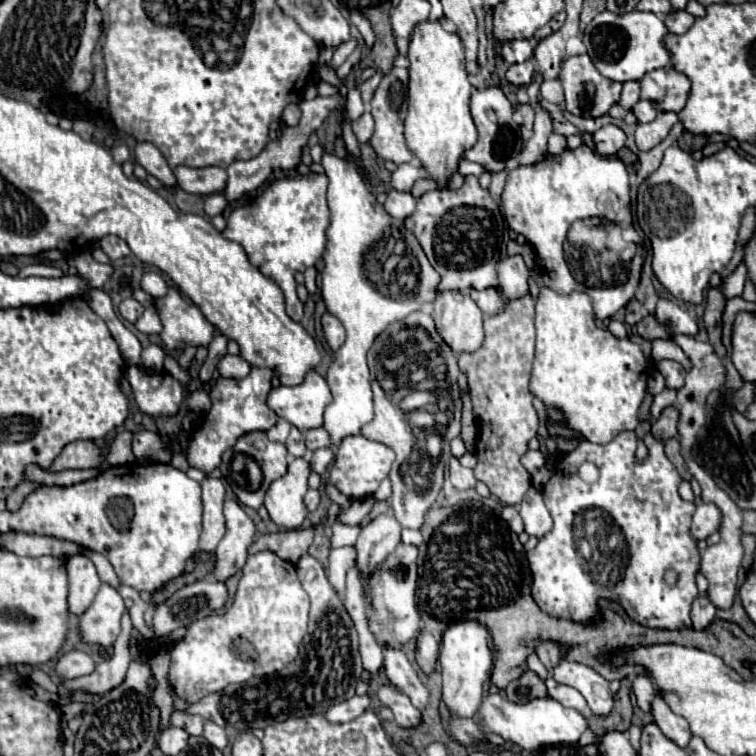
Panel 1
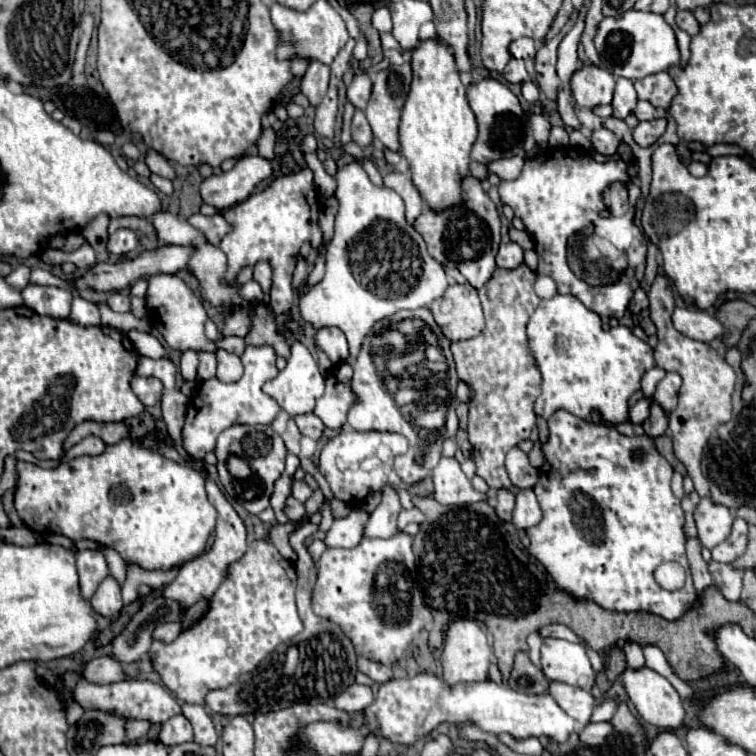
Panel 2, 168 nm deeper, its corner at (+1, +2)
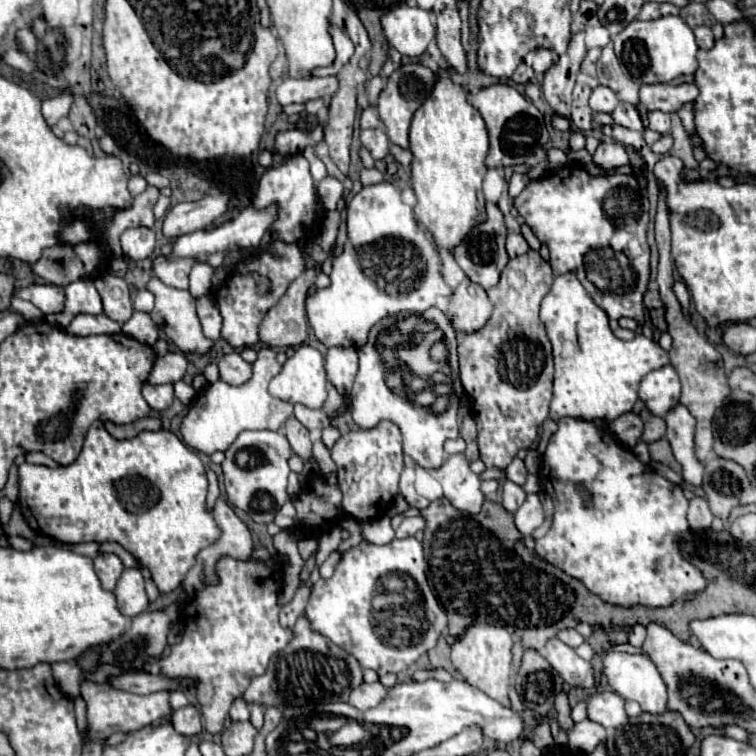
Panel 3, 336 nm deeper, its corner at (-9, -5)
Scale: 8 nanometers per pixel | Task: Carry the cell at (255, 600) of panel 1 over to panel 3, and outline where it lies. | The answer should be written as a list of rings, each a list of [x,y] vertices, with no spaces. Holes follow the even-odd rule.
[[[261,546],[249,560],[221,558],[217,572],[221,582],[203,588],[181,612],[181,624],[185,626],[183,642],[173,644],[167,656],[149,666],[149,672],[195,682],[205,730],[211,734],[223,730],[235,698],[247,690],[255,676],[265,672],[271,656],[283,650],[295,636],[291,628],[279,624],[283,570],[277,554]]]

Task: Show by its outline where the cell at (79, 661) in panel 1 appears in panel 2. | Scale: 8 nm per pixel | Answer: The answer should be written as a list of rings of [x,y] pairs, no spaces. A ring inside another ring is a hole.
[[[97,657],[91,659],[85,669],[83,669],[83,677],[89,683],[95,685],[109,685],[109,683],[117,683],[125,679],[125,671],[121,667],[121,663],[113,657]]]

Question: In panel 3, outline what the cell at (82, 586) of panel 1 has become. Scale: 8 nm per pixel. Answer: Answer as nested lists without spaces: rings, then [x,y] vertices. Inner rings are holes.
[[[99,554],[93,562],[95,562],[95,572],[101,580],[101,586],[105,590],[113,590],[123,572],[123,564],[119,562],[119,558],[115,554]]]

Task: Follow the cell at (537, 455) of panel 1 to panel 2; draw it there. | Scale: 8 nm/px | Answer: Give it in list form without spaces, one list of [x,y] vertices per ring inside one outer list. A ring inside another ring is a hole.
[[[513,447],[505,457],[505,469],[509,473],[509,479],[513,487],[517,489],[529,489],[537,481],[537,471],[531,467],[527,453],[523,453],[519,447]]]

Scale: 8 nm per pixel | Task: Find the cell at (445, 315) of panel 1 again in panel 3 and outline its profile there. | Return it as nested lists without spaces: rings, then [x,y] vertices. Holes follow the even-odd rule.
[[[465,278],[451,296],[447,318],[457,332],[471,334],[487,324],[491,310],[493,306],[487,298],[487,292],[479,284]]]

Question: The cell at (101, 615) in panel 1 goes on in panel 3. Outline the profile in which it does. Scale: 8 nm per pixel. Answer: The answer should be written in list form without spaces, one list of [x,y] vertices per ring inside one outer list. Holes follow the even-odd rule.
[[[135,568],[123,570],[113,594],[117,598],[117,608],[123,616],[133,618],[133,616],[145,612],[145,608],[149,606],[147,596],[145,596],[145,580],[143,580],[141,572]]]

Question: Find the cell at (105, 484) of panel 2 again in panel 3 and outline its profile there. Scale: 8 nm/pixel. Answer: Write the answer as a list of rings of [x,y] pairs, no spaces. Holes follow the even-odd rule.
[[[93,422],[89,432],[87,432],[87,438],[85,438],[85,444],[83,444],[83,450],[79,454],[79,458],[69,464],[69,466],[59,466],[59,468],[47,468],[47,466],[37,466],[37,464],[29,464],[29,462],[23,462],[19,466],[19,506],[21,506],[21,512],[27,520],[27,524],[41,536],[49,536],[49,538],[55,538],[55,540],[61,540],[65,544],[81,544],[81,542],[117,542],[121,544],[125,550],[129,550],[143,566],[147,566],[151,570],[151,576],[153,576],[153,582],[157,584],[159,592],[173,592],[175,588],[181,586],[181,582],[185,580],[187,572],[195,566],[195,558],[197,558],[197,552],[201,552],[203,548],[215,544],[221,536],[221,530],[213,518],[213,512],[207,510],[207,476],[205,476],[205,466],[201,462],[201,458],[197,456],[197,452],[193,452],[191,448],[187,448],[173,432],[169,430],[159,430],[159,432],[143,432],[143,434],[137,434],[135,438],[131,440],[115,440],[107,434],[107,430],[103,428],[103,422]]]

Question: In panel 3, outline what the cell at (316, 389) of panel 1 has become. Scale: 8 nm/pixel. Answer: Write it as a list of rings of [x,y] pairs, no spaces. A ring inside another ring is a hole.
[[[301,344],[271,380],[269,392],[289,404],[321,408],[327,400],[327,376],[319,350]]]

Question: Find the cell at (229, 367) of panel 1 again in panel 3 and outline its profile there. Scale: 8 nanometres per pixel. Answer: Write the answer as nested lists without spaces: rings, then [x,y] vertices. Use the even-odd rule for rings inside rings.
[[[231,352],[219,360],[219,372],[221,372],[223,382],[227,382],[231,386],[241,386],[251,378],[253,368],[249,362],[245,362],[239,356],[239,352]]]

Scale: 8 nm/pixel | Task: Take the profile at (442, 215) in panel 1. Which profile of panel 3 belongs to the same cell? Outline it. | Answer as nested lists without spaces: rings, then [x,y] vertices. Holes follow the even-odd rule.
[[[487,202],[487,220],[477,224],[471,230],[471,234],[467,238],[463,238],[463,242],[459,246],[455,246],[455,250],[453,250],[455,262],[463,268],[463,272],[469,276],[469,280],[483,286],[485,290],[493,288],[499,282],[499,274],[509,260],[507,252],[505,252],[505,238],[507,238],[507,228],[505,228],[503,212],[499,210],[497,204]]]

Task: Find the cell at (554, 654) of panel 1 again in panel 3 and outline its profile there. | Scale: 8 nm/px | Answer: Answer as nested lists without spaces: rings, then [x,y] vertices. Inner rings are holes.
[[[565,628],[565,630],[561,630],[561,632],[557,634],[557,638],[559,638],[561,642],[565,642],[567,646],[571,646],[571,648],[577,648],[579,644],[585,642],[585,638],[583,638],[577,630],[573,630],[573,628]]]

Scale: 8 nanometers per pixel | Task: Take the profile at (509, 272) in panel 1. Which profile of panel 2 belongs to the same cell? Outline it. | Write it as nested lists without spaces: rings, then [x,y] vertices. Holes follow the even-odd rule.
[[[513,241],[501,243],[497,253],[497,265],[505,269],[513,269],[513,267],[519,267],[521,263],[523,263],[523,249]]]

